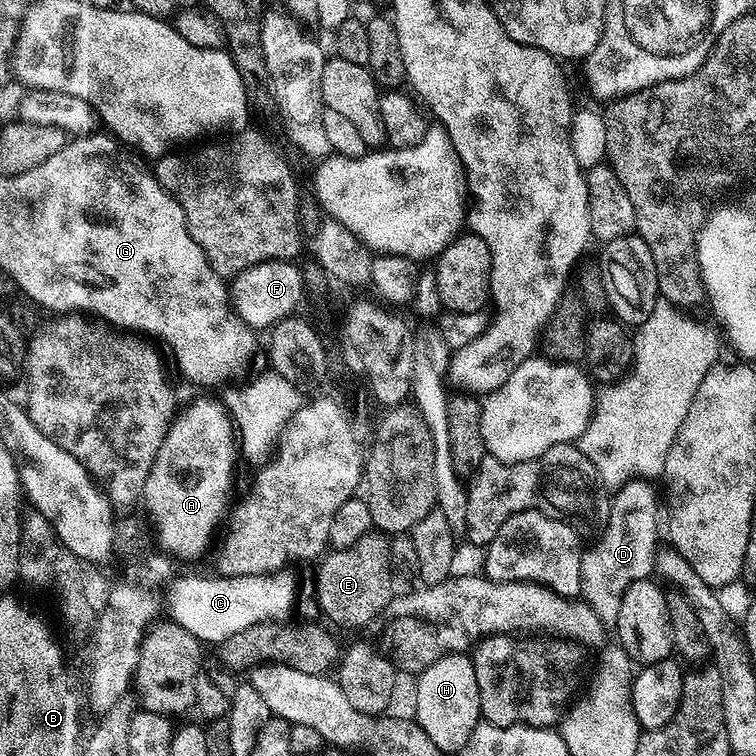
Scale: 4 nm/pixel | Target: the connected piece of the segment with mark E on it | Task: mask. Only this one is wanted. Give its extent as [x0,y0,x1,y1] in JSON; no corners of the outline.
[316,530,394,628]

